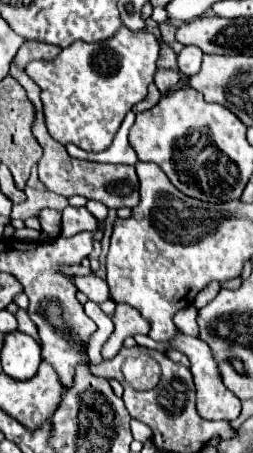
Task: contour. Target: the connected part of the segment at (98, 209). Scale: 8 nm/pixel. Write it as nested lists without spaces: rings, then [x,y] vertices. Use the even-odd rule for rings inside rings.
[[[88,201],[88,203],[86,203],[86,209],[88,209],[98,221],[104,221],[106,215],[108,215],[108,207],[102,205],[102,203],[98,203],[98,201]]]

